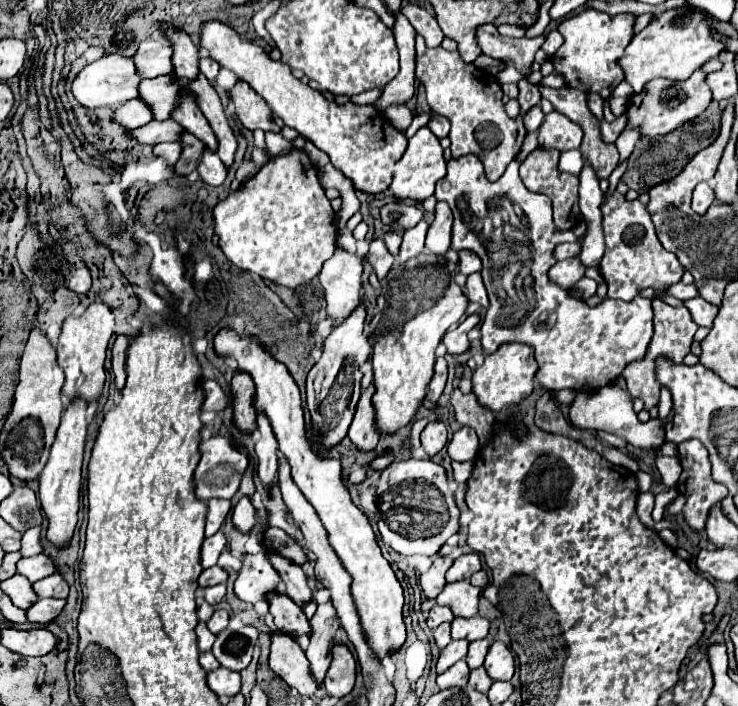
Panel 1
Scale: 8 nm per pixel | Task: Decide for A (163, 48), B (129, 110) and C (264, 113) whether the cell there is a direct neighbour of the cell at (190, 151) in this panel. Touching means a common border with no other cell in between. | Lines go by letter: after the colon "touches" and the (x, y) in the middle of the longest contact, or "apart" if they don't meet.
A: apart
B: apart
C: apart

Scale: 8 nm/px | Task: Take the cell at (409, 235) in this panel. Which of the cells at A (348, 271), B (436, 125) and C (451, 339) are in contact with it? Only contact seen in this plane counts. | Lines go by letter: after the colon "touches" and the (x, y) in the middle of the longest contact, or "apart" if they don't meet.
A: apart
B: apart
C: apart

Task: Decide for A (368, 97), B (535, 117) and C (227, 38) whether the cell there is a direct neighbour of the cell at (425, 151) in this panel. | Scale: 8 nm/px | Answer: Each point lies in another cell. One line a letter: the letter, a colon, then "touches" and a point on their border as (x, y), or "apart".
A: apart
B: apart
C: touches (395, 164)

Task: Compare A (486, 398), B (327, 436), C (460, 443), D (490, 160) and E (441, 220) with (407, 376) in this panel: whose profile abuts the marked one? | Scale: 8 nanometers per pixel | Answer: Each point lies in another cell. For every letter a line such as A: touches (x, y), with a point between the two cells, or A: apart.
A: apart
B: touches (370, 347)
C: apart
D: apart
E: touches (433, 253)

